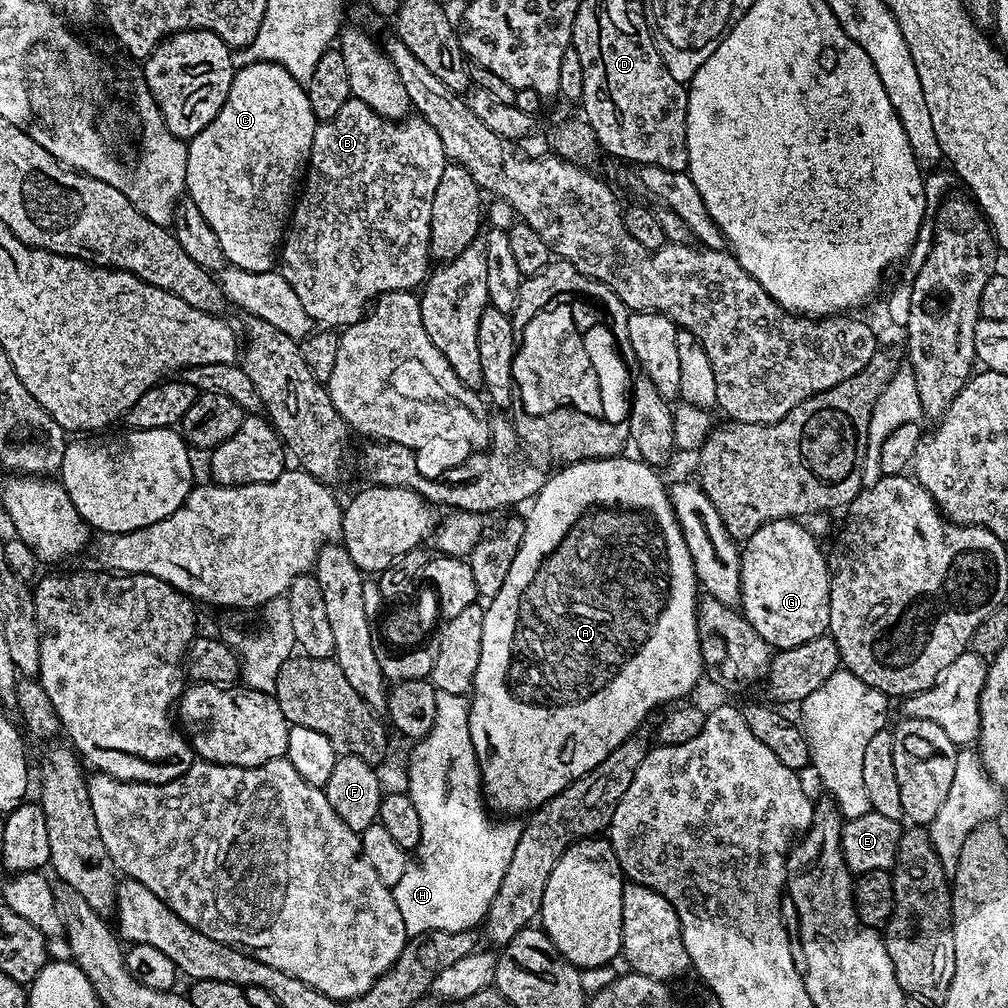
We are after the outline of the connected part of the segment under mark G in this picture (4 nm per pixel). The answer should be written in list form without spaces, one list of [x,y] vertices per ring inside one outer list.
[[[799,519],[771,520],[763,524],[753,536],[743,541],[740,554],[740,603],[742,614],[758,630],[758,634],[773,649],[802,646],[810,638],[818,638],[828,631],[830,618],[830,586],[828,585],[828,562],[820,553],[817,537],[812,535]]]

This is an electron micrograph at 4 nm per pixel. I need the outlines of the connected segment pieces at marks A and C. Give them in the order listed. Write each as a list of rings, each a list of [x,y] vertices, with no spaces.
[[[604,456],[601,460],[587,458],[576,463],[565,463],[559,470],[545,479],[542,490],[531,501],[532,509],[526,512],[522,542],[514,562],[510,562],[510,574],[502,582],[502,590],[487,601],[482,622],[482,658],[478,658],[478,670],[468,705],[470,742],[474,742],[474,754],[480,767],[480,783],[487,803],[500,814],[531,813],[554,798],[566,786],[582,778],[610,750],[633,735],[636,728],[659,704],[679,701],[705,675],[704,659],[700,653],[696,605],[698,603],[698,581],[686,538],[676,521],[668,488],[660,481],[655,467],[639,458],[628,456]]]
[[[266,59],[235,69],[230,94],[226,102],[222,102],[222,110],[218,110],[210,126],[187,141],[184,183],[187,199],[196,203],[198,210],[202,210],[202,218],[210,222],[210,230],[218,234],[218,246],[222,246],[224,259],[231,267],[273,271],[298,196],[298,177],[307,169],[308,159],[312,157],[317,123],[318,117],[310,110],[307,87],[295,80],[279,62]]]

